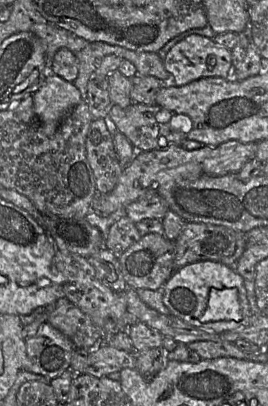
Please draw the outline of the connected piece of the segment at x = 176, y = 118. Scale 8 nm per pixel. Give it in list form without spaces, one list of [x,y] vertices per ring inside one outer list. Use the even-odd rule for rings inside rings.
[[[132,103],[127,107],[113,104],[108,116],[123,135],[133,144],[137,151],[153,151],[170,146],[180,146],[192,129],[193,122],[184,114],[177,114],[158,105]]]

